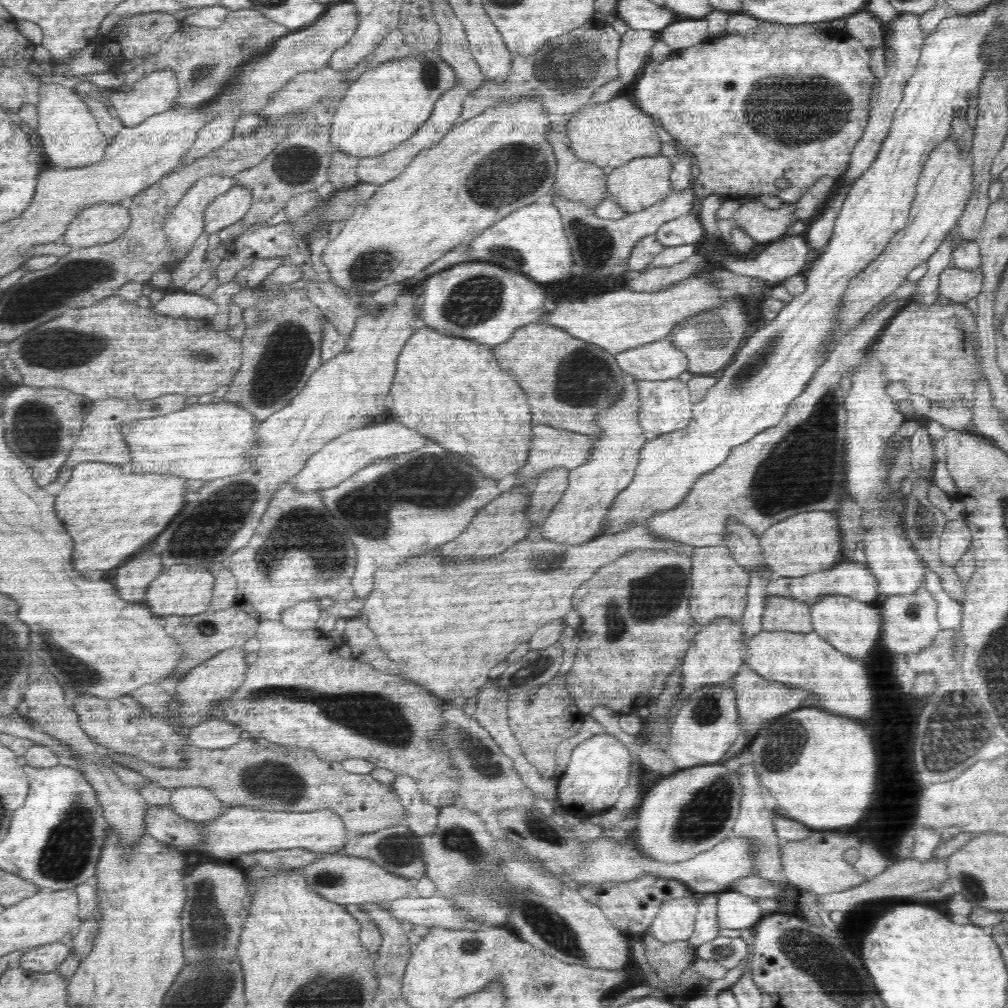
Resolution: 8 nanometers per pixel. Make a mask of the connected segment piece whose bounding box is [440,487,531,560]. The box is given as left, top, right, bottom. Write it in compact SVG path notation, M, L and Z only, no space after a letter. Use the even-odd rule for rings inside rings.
M517 487L500 494L498 498L494 498L478 514L474 515L472 522L458 538L442 545L440 556L449 558L449 560L460 560L460 558L466 557L492 557L503 553L519 540L526 539L528 531L531 529L531 522L527 519L526 513L530 497L530 490Z

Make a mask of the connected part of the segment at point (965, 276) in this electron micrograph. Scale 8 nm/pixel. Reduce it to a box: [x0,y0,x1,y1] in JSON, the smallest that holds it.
[939,267,983,303]

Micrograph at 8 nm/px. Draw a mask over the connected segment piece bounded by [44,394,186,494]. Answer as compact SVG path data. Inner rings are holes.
M165 394L152 400L118 400L118 398L106 398L106 400L93 401L90 412L86 414L82 423L82 430L78 440L75 440L72 454L68 460L59 468L58 478L44 486L48 494L58 494L58 488L62 488L68 480L72 469L82 462L107 462L108 464L128 464L130 451L123 441L123 434L120 436L120 426L128 424L130 421L140 420L140 418L154 418L167 415L168 413L182 410L185 406L186 396L180 394Z

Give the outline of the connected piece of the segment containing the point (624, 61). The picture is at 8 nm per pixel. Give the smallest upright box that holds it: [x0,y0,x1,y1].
[617,29,657,84]

